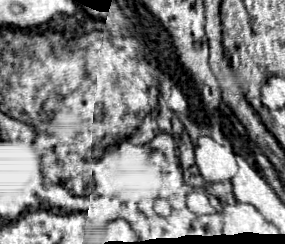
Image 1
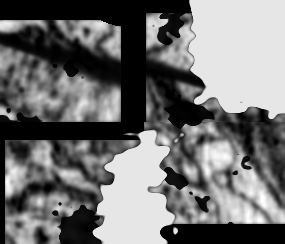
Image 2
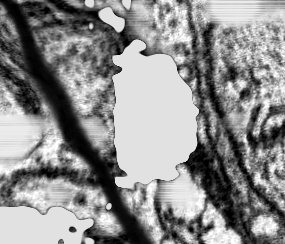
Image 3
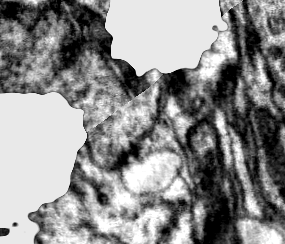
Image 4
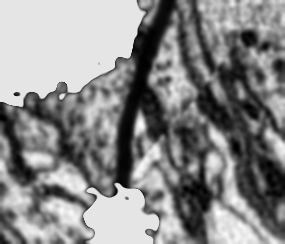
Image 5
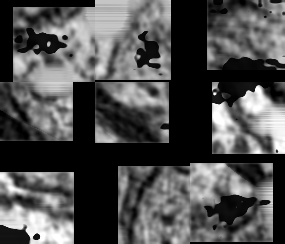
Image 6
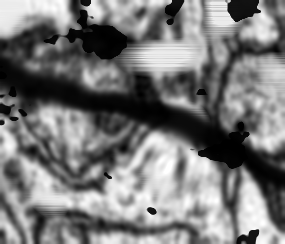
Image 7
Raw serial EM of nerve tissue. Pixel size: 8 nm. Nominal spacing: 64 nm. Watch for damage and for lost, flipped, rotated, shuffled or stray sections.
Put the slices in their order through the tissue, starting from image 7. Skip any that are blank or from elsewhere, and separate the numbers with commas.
7, 6, 3, 1, 2, 5, 4

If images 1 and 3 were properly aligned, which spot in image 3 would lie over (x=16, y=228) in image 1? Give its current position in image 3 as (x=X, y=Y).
(x=30, y=191)

